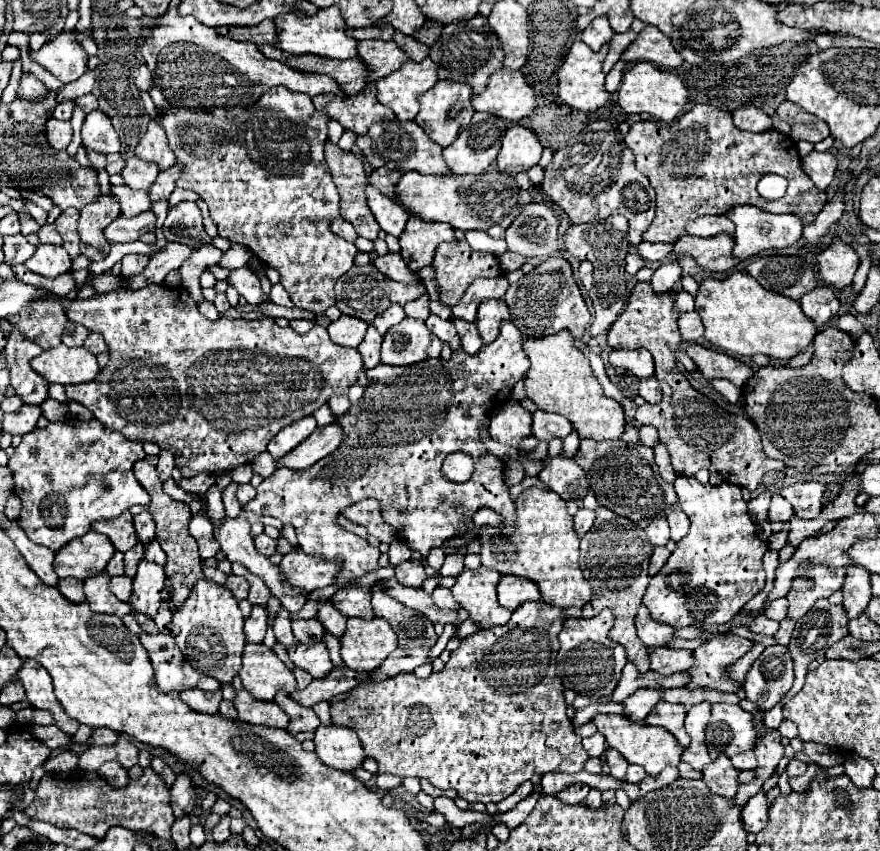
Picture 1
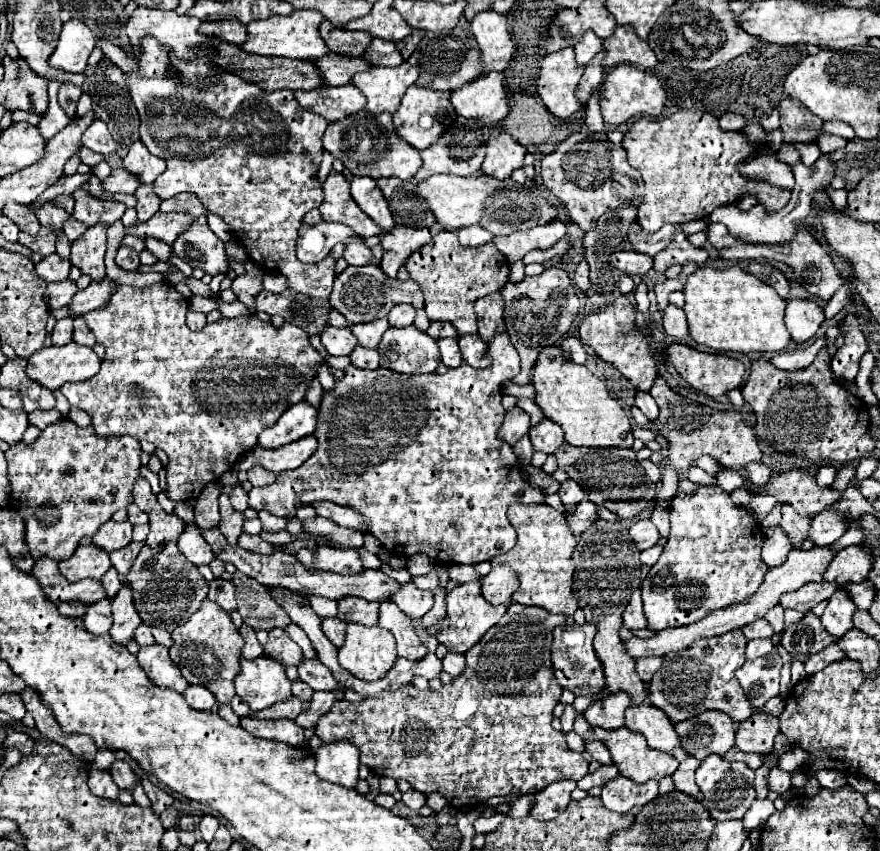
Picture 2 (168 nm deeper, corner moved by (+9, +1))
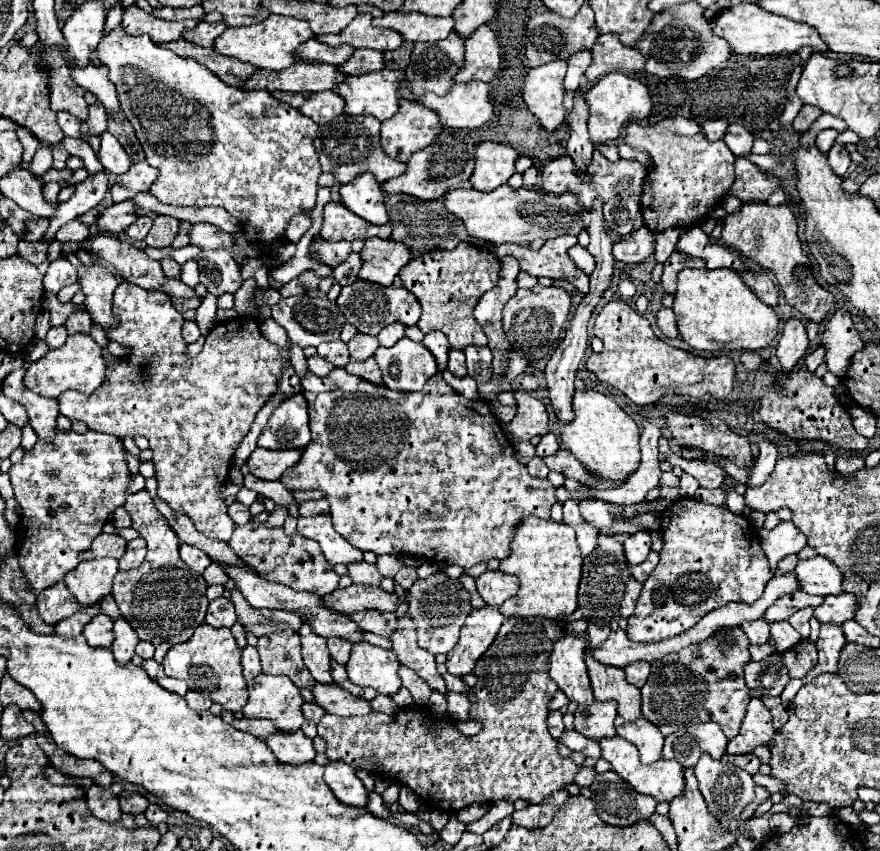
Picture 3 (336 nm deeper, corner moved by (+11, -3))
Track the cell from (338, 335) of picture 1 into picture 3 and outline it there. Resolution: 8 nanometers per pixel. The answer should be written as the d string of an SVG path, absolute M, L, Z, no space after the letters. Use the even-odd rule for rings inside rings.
M341 340L335 342L325 342L317 346L319 356L323 356L325 360L329 360L333 366L347 366L349 362L349 352L347 352L347 344Z

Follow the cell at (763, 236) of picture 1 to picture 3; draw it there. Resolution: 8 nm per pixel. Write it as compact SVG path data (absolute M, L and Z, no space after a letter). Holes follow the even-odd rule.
M833 144L833 148L829 150L829 166L833 168L833 172L837 172L839 176L847 174L847 168L851 166L851 158L849 152L845 150L843 144Z

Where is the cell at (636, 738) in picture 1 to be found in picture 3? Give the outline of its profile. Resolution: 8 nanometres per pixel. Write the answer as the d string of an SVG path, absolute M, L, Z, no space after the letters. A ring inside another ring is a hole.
M615 736L615 738L603 738L599 742L599 746L601 746L601 758L605 758L613 766L613 770L623 780L627 780L639 794L653 796L657 802L671 802L673 798L683 796L685 778L683 778L683 766L677 760L665 760L665 758L661 758L661 760L653 762L651 766L643 766L639 762L637 748L631 742L619 738L619 736Z

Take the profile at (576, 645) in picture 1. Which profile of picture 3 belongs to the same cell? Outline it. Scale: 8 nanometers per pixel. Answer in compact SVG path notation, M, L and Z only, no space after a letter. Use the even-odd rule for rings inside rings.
M563 636L555 642L551 652L549 676L557 682L559 690L575 704L593 704L593 690L585 666L585 642L577 636Z

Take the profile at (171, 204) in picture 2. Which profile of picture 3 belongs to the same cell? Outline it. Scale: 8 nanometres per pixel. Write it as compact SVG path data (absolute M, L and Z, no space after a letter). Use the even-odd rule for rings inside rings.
M157 216L145 242L147 246L151 248L167 248L173 244L175 236L177 236L177 226L179 226L179 220L173 218L173 216Z

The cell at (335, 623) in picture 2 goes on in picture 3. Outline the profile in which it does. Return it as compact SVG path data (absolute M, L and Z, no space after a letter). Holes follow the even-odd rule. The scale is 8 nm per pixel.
M331 638L331 640L327 640L327 648L329 648L329 654L331 654L331 658L335 662L339 662L343 666L347 664L349 654L351 654L351 644L347 640L343 640L343 638Z

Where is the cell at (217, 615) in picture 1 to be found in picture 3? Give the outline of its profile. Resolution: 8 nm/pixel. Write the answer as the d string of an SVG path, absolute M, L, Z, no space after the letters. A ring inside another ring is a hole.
M201 624L187 642L171 646L163 660L163 668L167 676L187 680L191 690L205 692L225 710L239 712L243 704L247 704L247 682L241 674L241 650L227 628L209 628L207 624Z

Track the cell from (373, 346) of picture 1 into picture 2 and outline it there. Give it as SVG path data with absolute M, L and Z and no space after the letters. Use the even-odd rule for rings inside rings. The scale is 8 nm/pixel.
M357 346L351 352L351 362L357 368L377 368L379 366L379 352L375 348L365 348L365 346Z

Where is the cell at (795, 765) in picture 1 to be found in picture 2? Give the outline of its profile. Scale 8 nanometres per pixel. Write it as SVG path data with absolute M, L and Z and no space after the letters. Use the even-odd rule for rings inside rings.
M773 766L767 774L767 782L769 782L769 790L775 790L777 794L785 794L791 790L791 772Z

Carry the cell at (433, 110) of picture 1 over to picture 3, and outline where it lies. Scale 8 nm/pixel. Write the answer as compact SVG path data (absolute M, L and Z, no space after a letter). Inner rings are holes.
M401 100L399 112L381 122L381 146L393 160L407 162L413 152L427 148L439 132L441 124L435 112L417 102Z

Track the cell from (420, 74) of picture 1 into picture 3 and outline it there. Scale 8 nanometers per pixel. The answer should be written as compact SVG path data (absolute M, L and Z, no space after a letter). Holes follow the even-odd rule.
M377 70L361 76L347 76L337 94L345 100L345 112L355 116L375 116L379 122L395 116L399 108L397 88L403 82L401 70Z

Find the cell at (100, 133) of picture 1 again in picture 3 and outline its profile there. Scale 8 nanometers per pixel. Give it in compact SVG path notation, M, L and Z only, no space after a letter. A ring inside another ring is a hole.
M103 132L101 134L101 150L99 150L99 162L103 164L103 168L111 174L123 174L127 172L127 168L131 166L131 160L125 152L125 148L119 144L119 140L109 134Z

